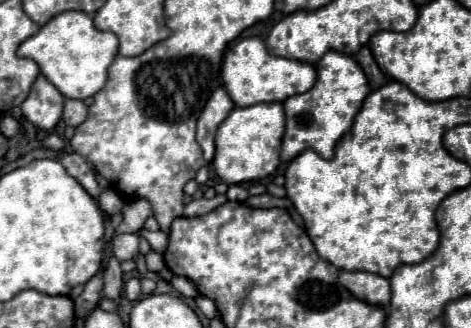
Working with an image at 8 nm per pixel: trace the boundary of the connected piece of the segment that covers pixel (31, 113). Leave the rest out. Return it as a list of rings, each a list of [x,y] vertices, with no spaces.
[[[37,76],[29,96],[21,104],[21,110],[23,116],[37,128],[53,130],[61,120],[63,102],[65,98],[61,96],[61,92],[45,76]]]

